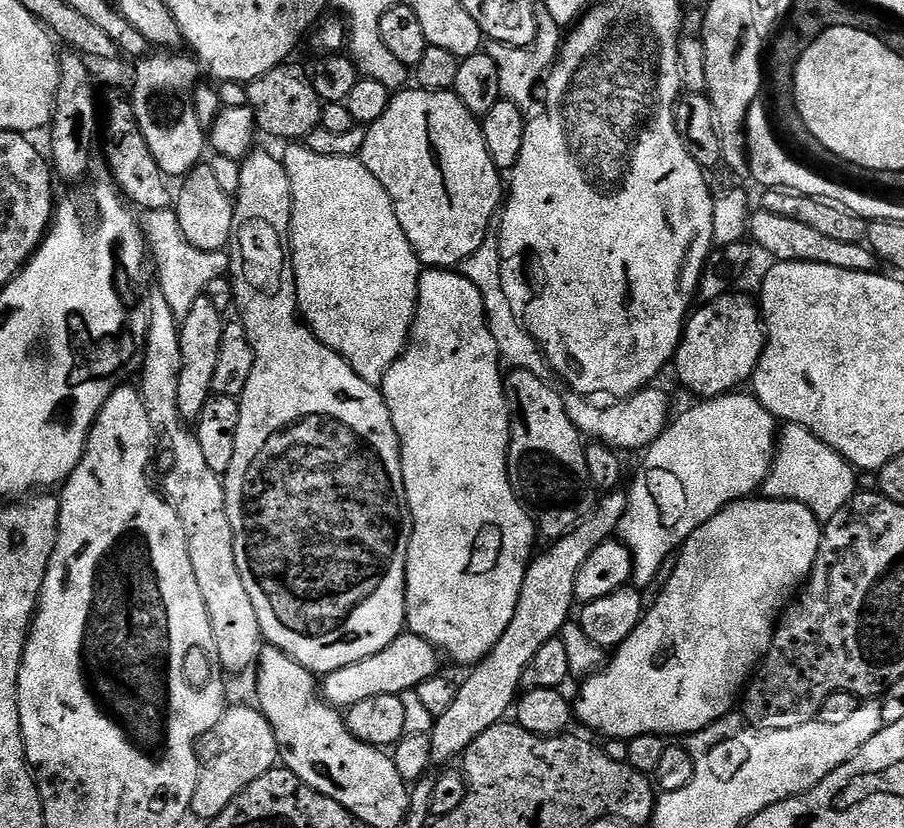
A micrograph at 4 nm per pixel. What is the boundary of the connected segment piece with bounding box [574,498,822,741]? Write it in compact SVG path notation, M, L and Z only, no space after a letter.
M745 498L726 505L721 512L714 514L714 518L710 518L710 522L698 526L698 530L694 530L694 534L690 534L690 538L684 541L676 569L672 573L670 573L671 571L667 573L668 581L666 581L666 576L660 597L653 604L651 601L650 607L641 616L634 634L630 634L630 638L626 638L626 642L622 642L620 647L611 653L610 659L599 672L592 673L581 683L584 685L580 688L580 697L574 700L574 716L579 723L581 720L590 731L601 732L602 737L609 740L629 741L638 734L654 734L665 738L687 738L693 732L700 732L711 724L719 722L721 718L733 711L732 703L735 700L737 703L738 697L745 691L750 677L759 669L761 660L770 650L772 635L776 632L776 625L784 609L788 607L790 601L801 591L802 585L812 575L812 567L818 558L818 546L822 535L821 521L817 520L815 514L806 506L793 500L756 499Z

